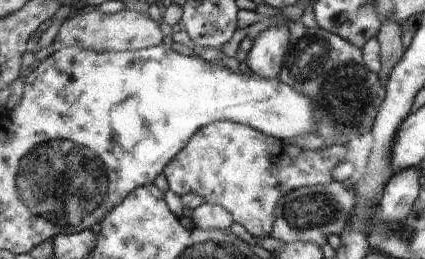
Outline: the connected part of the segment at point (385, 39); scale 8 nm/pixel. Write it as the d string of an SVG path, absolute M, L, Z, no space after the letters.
M392 20L383 21L376 37L380 44L382 66L378 77L383 82L387 82L393 67L401 60L406 51L401 43L401 25Z

